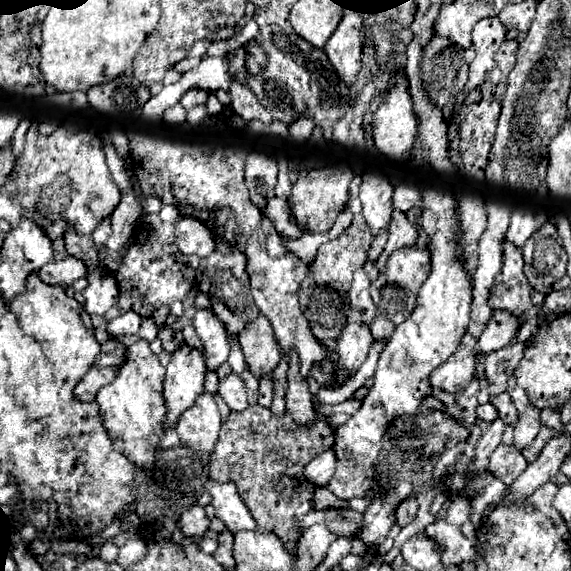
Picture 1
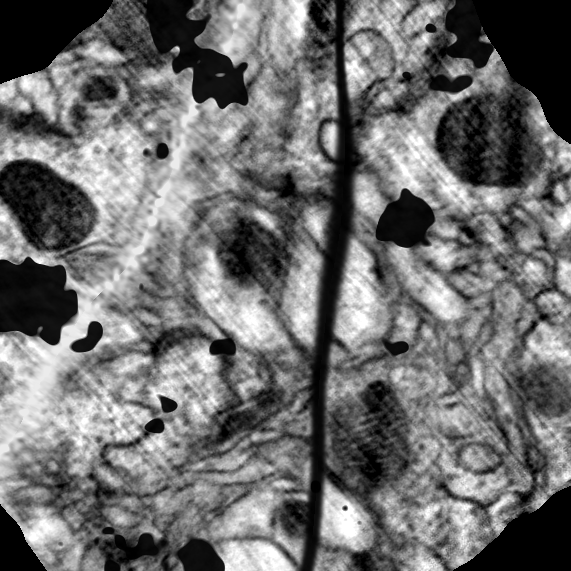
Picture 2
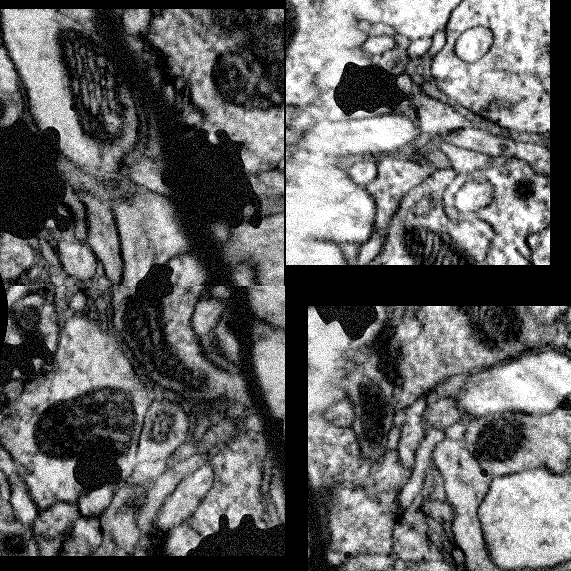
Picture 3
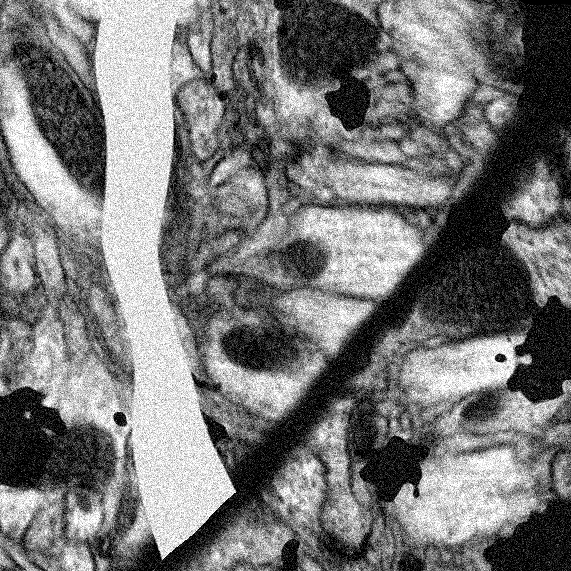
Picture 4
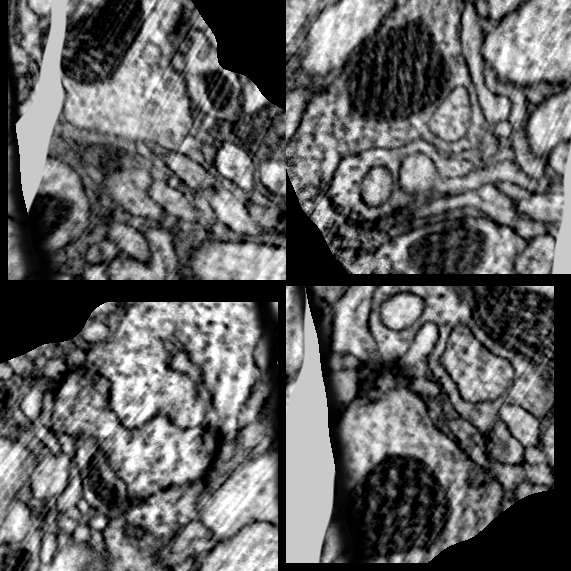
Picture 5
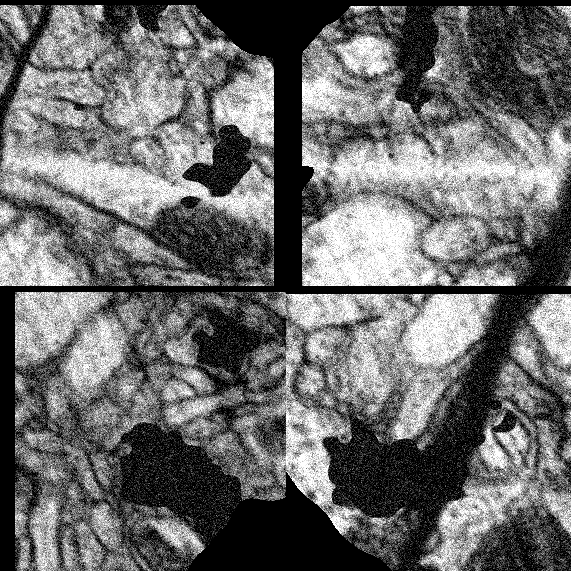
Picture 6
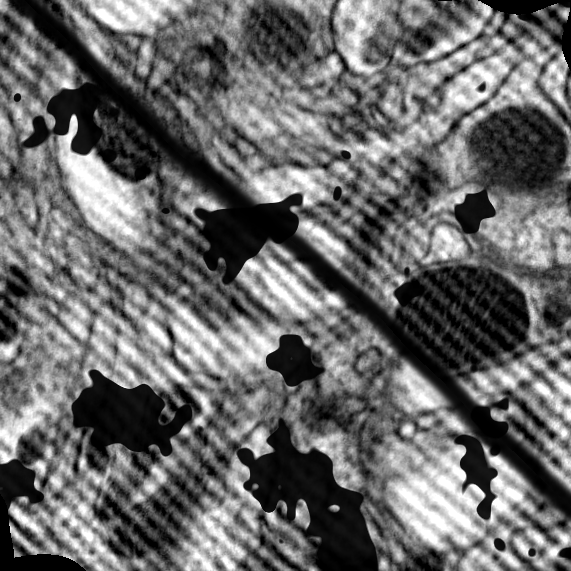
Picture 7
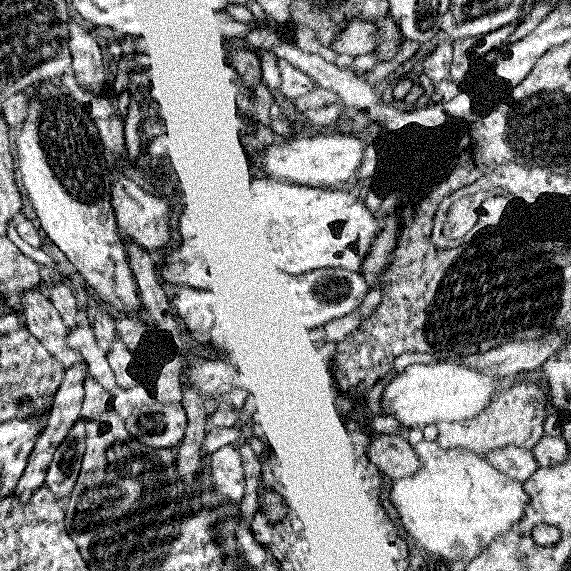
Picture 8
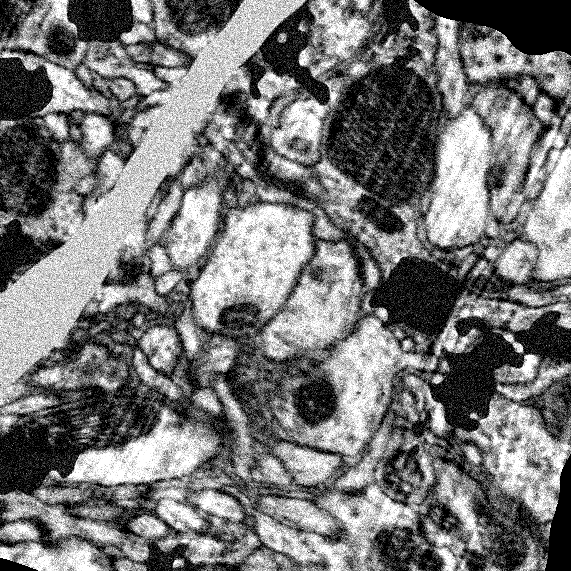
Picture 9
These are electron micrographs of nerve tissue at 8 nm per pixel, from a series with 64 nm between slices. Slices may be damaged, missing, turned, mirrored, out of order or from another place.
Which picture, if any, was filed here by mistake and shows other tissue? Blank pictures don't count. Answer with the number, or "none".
1

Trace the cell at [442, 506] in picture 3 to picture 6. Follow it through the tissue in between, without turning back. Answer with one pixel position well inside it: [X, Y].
[456, 241]

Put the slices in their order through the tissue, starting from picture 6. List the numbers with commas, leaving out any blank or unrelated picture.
6, 8, 7, 9, 4, 5, 2, 3

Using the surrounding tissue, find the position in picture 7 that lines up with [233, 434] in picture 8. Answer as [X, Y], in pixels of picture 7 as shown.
[271, 413]

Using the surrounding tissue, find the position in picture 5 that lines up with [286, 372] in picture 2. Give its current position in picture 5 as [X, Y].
[167, 550]

